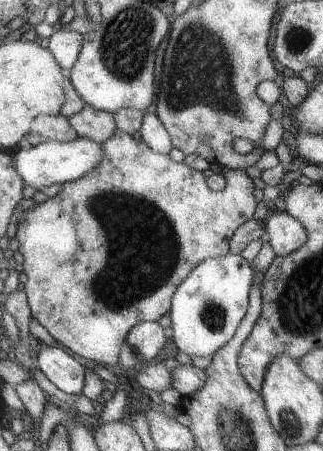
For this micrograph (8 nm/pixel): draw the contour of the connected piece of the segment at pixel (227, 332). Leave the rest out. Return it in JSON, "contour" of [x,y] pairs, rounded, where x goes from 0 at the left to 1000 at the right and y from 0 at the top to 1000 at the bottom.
{"contour":[[[700,565],[681,574],[644,574],[619,583],[601,605],[551,636],[539,654],[539,685],[526,694],[551,778],[607,792],[663,792],[731,743],[749,712],[768,703],[774,663],[786,641],[786,592],[743,565]]]}

